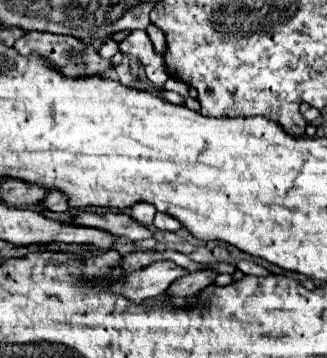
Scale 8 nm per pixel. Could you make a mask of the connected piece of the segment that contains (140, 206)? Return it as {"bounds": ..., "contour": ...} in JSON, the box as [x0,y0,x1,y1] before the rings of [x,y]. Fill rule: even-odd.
{"bounds":[130,203,156,225],"contour":[[[136,203],[134,207],[132,207],[132,211],[130,211],[130,215],[132,215],[132,219],[136,219],[140,225],[152,225],[152,219],[154,219],[154,215],[156,215],[156,207],[152,207],[152,205],[148,205],[148,203]]]}

